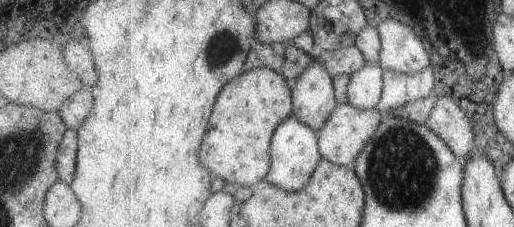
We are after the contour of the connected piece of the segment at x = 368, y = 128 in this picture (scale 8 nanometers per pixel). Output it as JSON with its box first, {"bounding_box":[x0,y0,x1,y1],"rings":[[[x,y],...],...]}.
{"bounding_box":[318,102,382,170],"rings":[[[346,102],[337,105],[324,128],[318,132],[319,146],[324,159],[334,164],[355,170],[357,158],[371,141],[376,129],[381,125],[382,112],[376,109],[361,109]]]}

